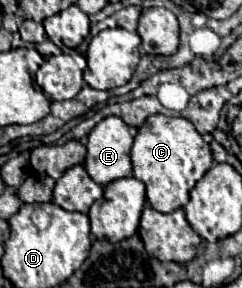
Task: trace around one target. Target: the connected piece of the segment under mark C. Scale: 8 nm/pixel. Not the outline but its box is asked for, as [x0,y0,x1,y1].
[130,115,212,213]

